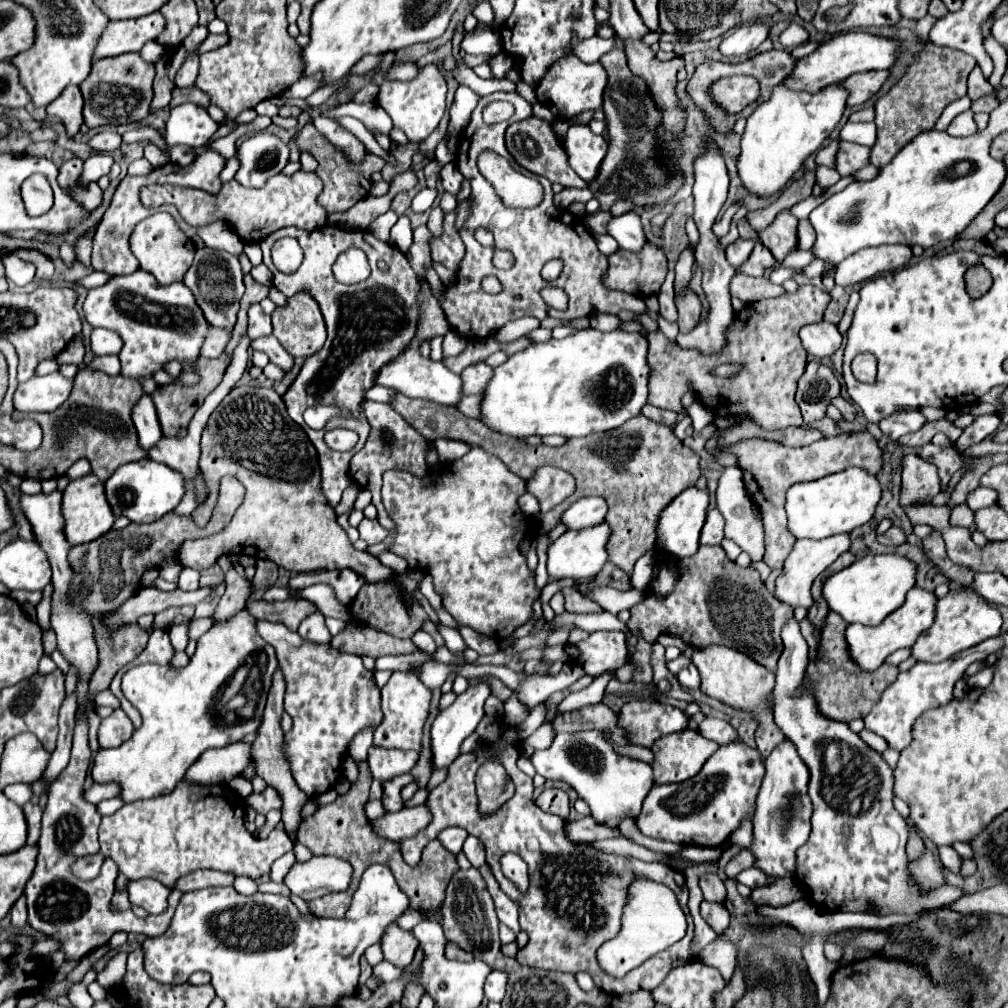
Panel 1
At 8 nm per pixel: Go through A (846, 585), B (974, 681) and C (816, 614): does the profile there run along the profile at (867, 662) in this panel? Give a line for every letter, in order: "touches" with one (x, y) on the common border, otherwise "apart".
A: touches (887, 616)
B: apart
C: apart

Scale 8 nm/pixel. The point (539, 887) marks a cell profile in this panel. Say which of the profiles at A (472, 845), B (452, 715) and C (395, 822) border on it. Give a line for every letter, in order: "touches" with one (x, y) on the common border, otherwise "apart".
A: touches (481, 843)
B: touches (453, 760)
C: touches (424, 827)

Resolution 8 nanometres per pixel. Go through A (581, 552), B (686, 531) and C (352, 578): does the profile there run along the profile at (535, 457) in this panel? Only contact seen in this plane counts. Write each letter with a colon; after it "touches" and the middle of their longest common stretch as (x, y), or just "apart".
A: touches (609, 540)
B: touches (663, 510)
C: apart

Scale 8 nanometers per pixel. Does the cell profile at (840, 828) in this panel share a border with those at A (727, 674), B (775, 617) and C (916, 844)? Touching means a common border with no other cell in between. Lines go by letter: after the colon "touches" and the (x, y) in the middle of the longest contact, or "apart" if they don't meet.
A: touches (777, 726)
B: touches (781, 641)
C: touches (907, 839)

